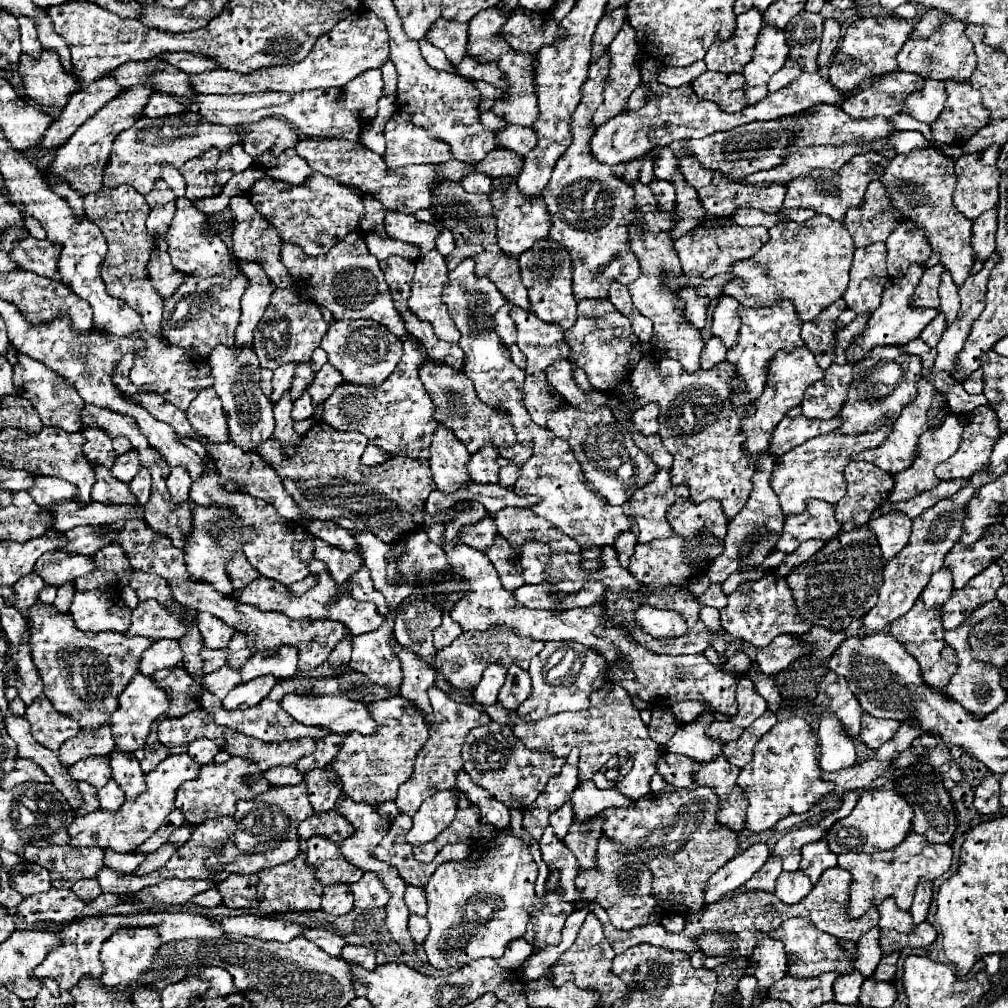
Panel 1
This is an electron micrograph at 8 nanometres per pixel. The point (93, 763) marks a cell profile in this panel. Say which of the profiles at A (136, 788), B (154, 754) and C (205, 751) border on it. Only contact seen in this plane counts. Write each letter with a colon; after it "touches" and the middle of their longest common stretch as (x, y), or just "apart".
A: touches (110, 766)
B: apart
C: apart

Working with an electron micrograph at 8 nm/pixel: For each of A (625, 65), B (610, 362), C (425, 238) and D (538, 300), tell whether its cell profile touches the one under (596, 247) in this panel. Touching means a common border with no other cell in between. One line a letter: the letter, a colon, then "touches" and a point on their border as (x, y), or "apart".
A: touches (603, 89)
B: touches (592, 298)
C: apart
D: touches (571, 263)

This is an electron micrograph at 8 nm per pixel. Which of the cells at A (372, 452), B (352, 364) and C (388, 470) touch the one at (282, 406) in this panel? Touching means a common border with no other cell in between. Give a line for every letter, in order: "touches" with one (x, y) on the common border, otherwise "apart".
A: apart
B: apart
C: touches (282, 449)

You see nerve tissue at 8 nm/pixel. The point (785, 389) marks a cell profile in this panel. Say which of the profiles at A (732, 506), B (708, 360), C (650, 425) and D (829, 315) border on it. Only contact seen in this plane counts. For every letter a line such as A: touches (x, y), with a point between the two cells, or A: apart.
A: touches (743, 432)
B: apart
C: apart
D: touches (814, 357)

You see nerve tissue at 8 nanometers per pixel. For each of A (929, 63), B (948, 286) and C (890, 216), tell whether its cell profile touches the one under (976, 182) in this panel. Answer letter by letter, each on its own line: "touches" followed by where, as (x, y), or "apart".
A: apart
B: apart
C: apart

